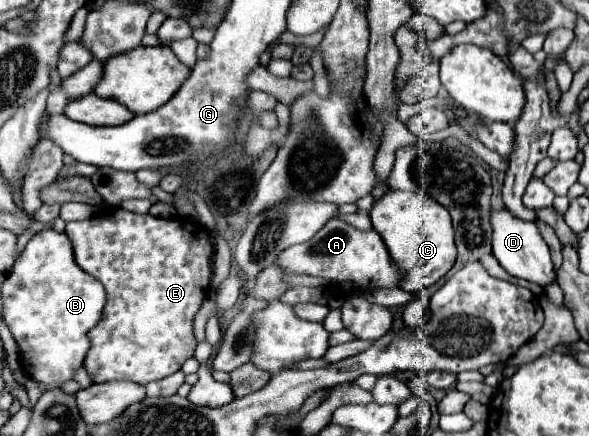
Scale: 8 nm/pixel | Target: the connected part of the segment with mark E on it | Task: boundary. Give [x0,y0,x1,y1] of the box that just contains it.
[66,208,212,384]

